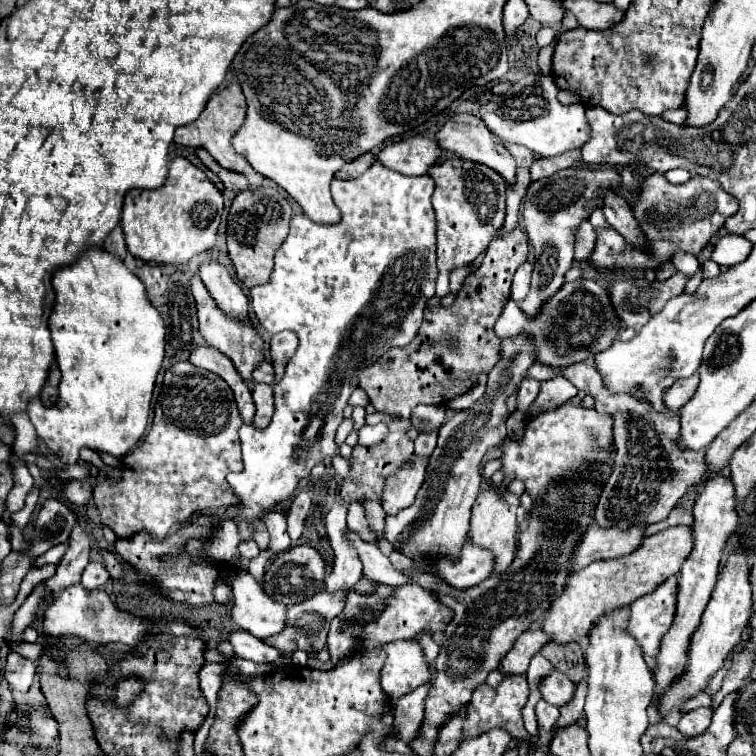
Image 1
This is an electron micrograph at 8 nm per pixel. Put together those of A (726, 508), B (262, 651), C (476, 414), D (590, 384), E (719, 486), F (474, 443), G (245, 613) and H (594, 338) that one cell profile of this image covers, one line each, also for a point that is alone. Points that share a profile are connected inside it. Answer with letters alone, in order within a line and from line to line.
A E
B
C F
D
G
H

